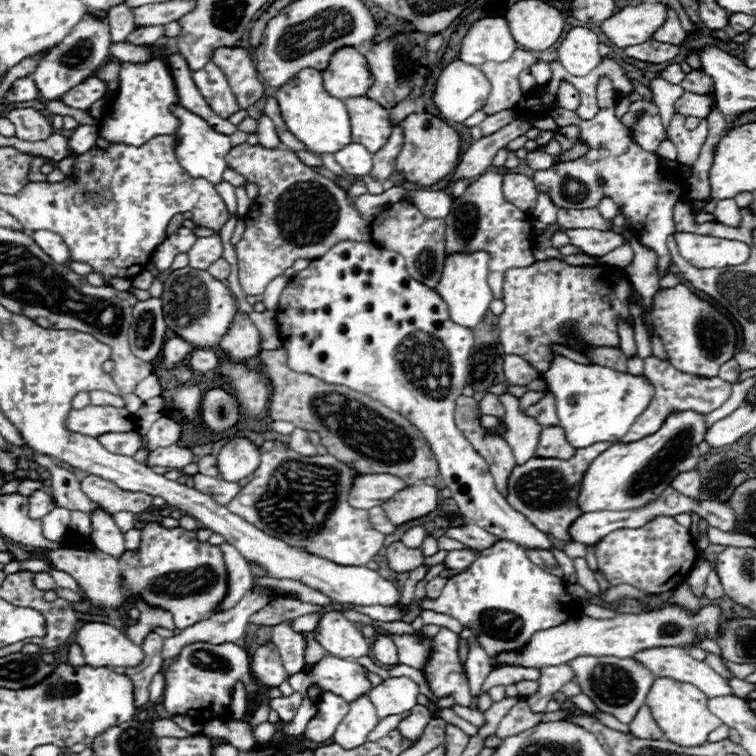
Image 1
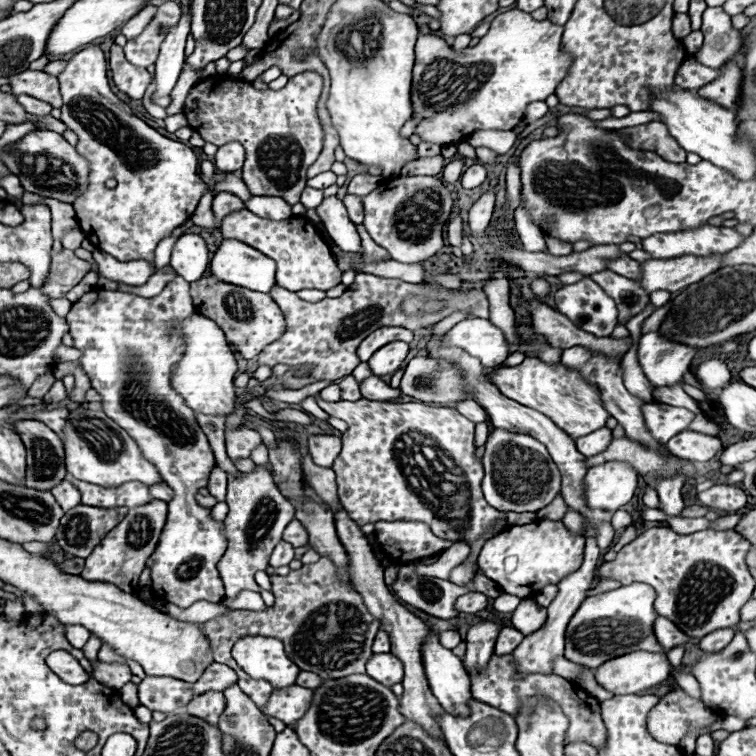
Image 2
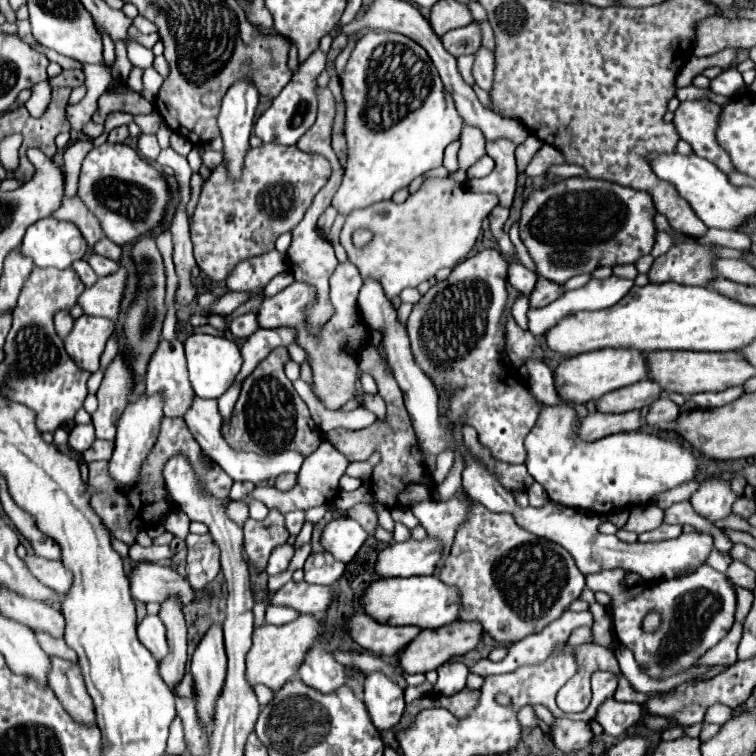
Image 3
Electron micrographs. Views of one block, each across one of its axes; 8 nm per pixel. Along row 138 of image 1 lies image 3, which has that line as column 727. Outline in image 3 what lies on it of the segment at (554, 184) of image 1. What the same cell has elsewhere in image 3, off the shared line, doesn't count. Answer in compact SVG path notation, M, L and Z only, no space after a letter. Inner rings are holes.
M704 564L692 574L662 580L658 584L636 584L626 588L622 584L624 572L620 568L602 570L598 574L586 576L586 586L595 591L605 591L611 597L609 609L612 613L613 628L622 646L630 648L640 668L650 676L662 680L676 676L696 664L700 656L718 644L734 624L736 594L730 580ZM658 612L662 616L660 628L656 632L644 632L642 620L646 614Z

